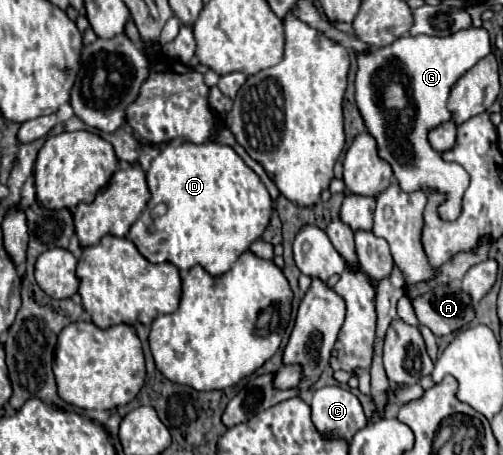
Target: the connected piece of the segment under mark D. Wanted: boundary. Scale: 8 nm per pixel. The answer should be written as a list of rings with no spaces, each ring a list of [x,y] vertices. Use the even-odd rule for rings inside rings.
[[[177,139],[165,143],[146,171],[146,183],[152,199],[130,227],[128,239],[150,263],[172,263],[178,269],[200,265],[208,275],[218,277],[268,227],[272,213],[268,189],[228,145],[214,141],[202,145],[177,143]],[[158,203],[166,205],[166,213],[152,217],[150,211]]]

